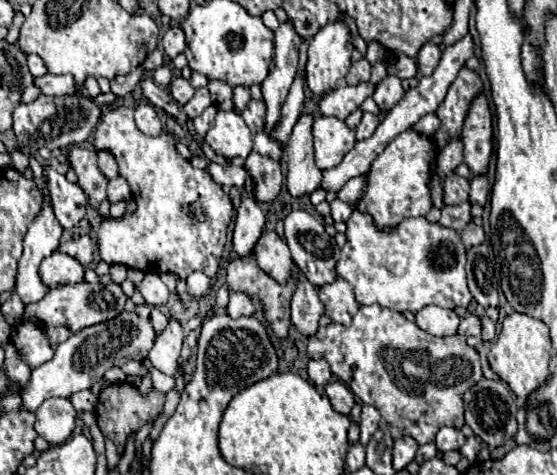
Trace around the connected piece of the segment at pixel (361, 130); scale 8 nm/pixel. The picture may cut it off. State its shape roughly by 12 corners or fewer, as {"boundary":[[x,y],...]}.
{"boundary":[[364,113],[356,139],[368,139],[378,127],[378,113]]}

